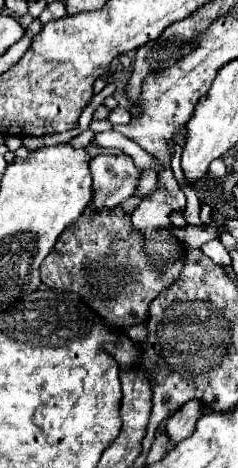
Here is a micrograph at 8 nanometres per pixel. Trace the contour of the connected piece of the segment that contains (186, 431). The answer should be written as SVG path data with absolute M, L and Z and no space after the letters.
M189 400L185 402L185 406L181 406L167 424L167 434L173 442L181 442L187 436L191 436L191 432L195 430L195 424L199 420L199 416L203 414L203 404L199 404L197 400Z

